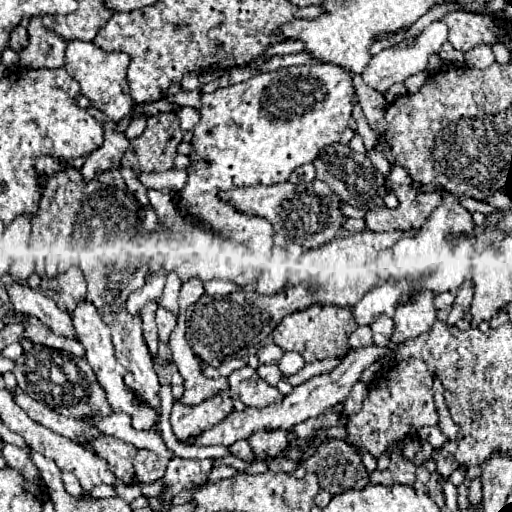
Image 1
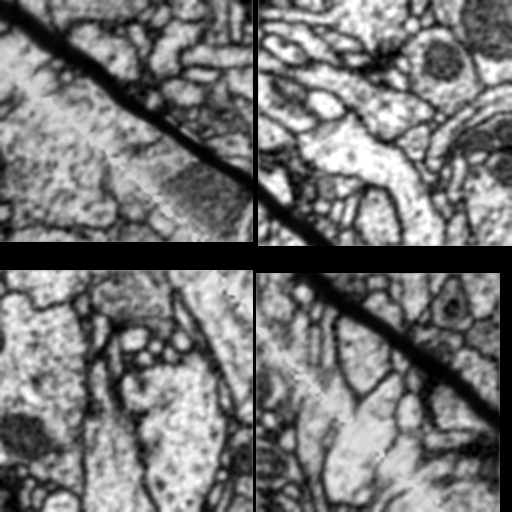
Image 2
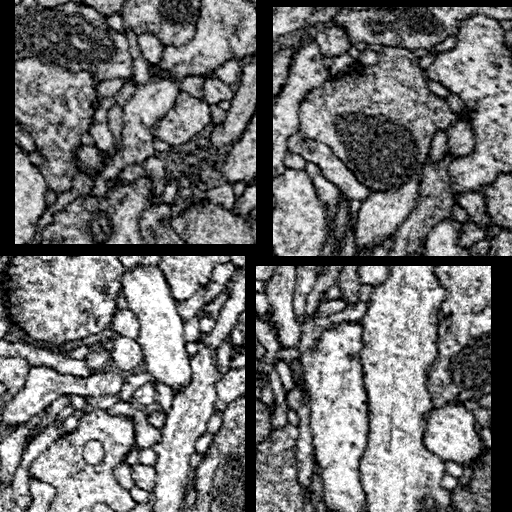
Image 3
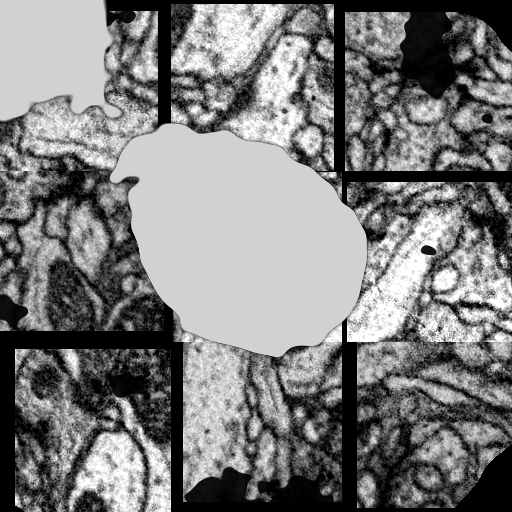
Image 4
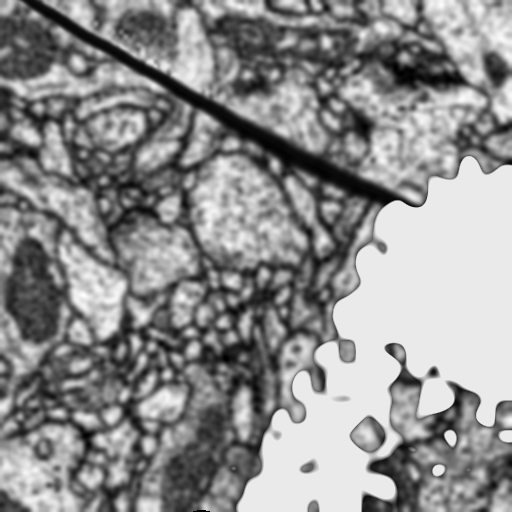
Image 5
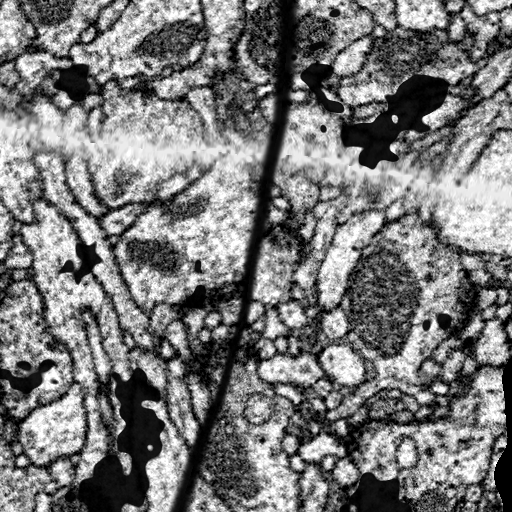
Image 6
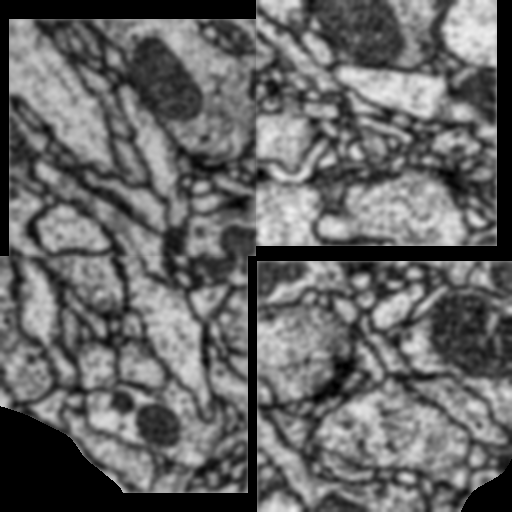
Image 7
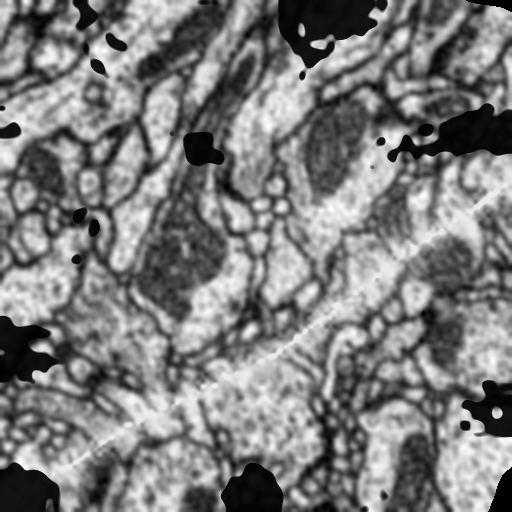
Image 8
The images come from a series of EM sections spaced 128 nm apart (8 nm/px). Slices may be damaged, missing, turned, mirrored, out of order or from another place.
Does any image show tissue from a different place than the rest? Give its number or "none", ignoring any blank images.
4

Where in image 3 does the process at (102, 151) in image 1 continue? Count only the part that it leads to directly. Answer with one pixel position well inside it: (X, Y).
(475, 203)

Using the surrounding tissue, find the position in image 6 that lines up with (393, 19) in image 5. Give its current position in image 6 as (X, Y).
(18, 37)

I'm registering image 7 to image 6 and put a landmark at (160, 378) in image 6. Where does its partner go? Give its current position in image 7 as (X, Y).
(155, 186)

